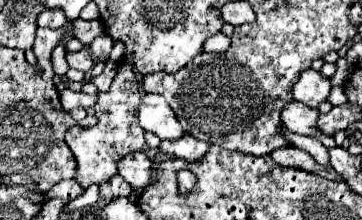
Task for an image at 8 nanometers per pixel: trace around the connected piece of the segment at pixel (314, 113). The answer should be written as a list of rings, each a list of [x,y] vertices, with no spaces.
[[[289,101],[285,105],[285,109],[281,111],[281,123],[285,129],[299,133],[299,135],[309,135],[319,139],[327,149],[333,149],[337,143],[333,141],[333,137],[321,137],[321,133],[313,133],[315,123],[317,123],[319,111],[317,109],[309,109],[305,103],[297,103],[297,101]]]

